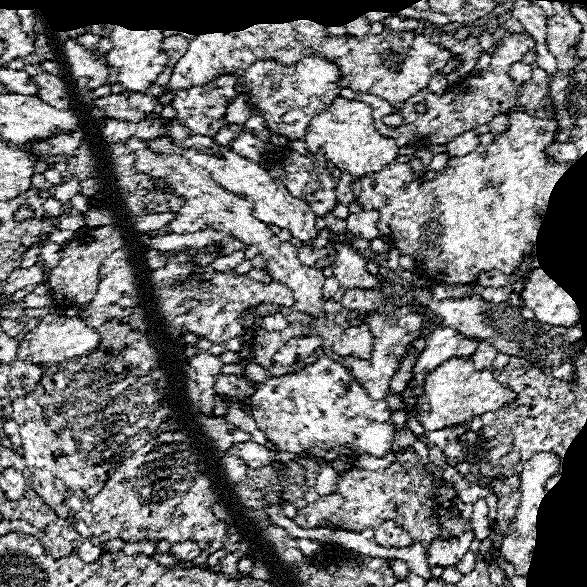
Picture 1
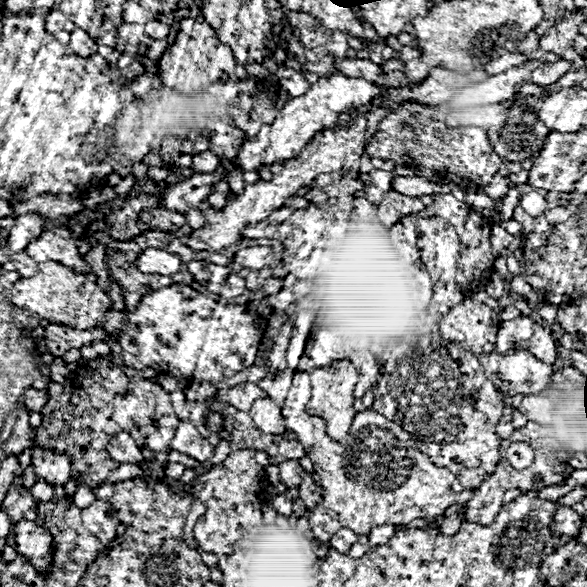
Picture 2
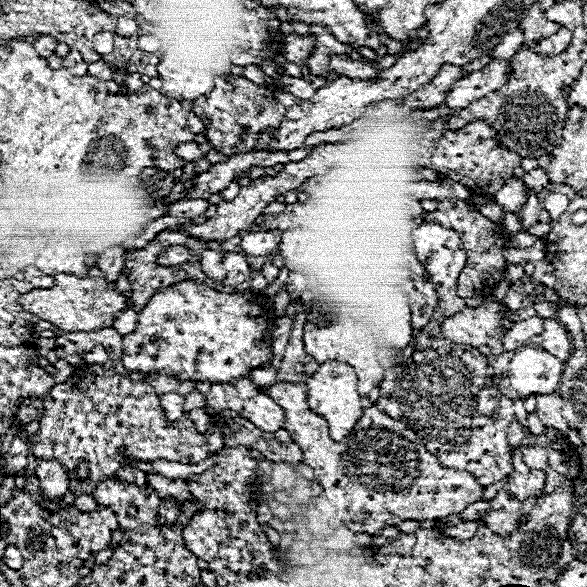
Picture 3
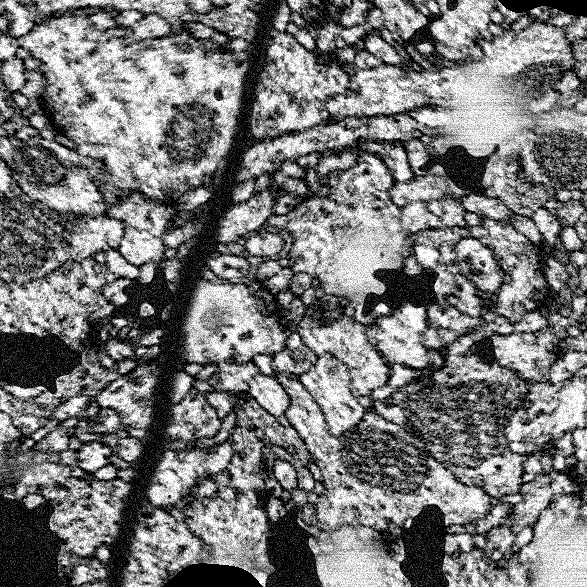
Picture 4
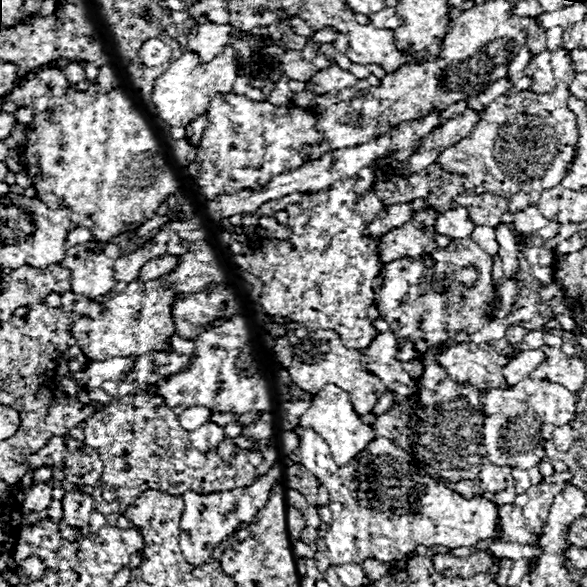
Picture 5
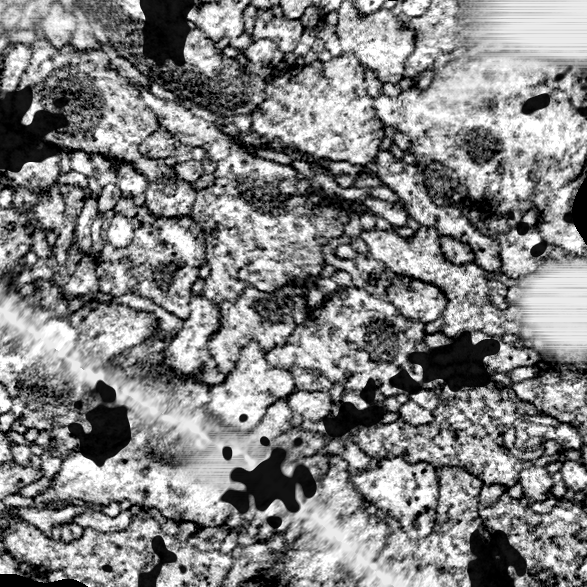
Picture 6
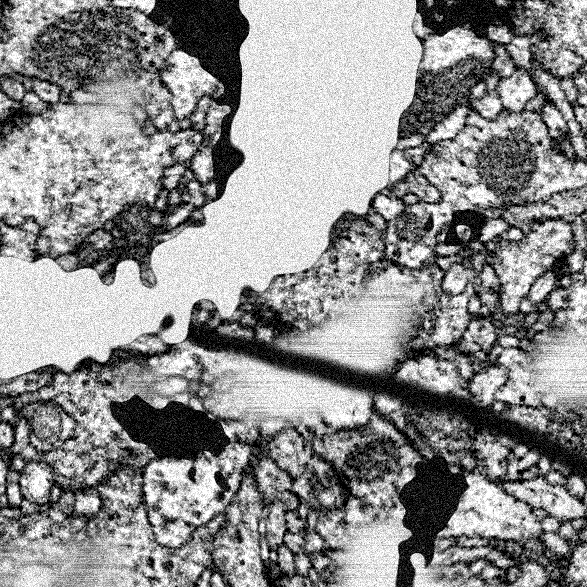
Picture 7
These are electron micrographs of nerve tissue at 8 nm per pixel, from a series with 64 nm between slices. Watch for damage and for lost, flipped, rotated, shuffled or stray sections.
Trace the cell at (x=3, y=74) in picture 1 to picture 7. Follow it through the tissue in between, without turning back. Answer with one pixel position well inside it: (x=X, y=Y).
(x=516, y=91)

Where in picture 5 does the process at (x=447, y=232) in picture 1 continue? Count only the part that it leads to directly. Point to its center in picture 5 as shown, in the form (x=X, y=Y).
(x=116, y=154)

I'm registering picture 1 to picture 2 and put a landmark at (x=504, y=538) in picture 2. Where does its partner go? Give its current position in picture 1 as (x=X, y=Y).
(x=33, y=575)

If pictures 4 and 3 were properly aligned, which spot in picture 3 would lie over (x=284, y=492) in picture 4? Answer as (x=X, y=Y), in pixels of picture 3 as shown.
(x=277, y=503)

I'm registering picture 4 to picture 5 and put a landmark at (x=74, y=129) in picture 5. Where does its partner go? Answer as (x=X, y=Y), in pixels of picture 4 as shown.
(x=100, y=80)

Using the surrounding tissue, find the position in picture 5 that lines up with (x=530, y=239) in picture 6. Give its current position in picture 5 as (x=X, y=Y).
(x=80, y=257)

